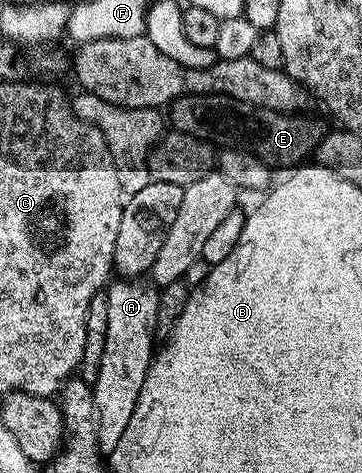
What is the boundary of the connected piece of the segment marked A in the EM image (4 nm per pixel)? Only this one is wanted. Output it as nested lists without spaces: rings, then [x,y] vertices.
[[[118,279],[108,287],[108,328],[100,358],[98,376],[93,381],[94,404],[99,409],[98,443],[105,456],[111,455],[129,426],[145,376],[155,355],[155,330],[159,321],[160,291],[146,279]]]

